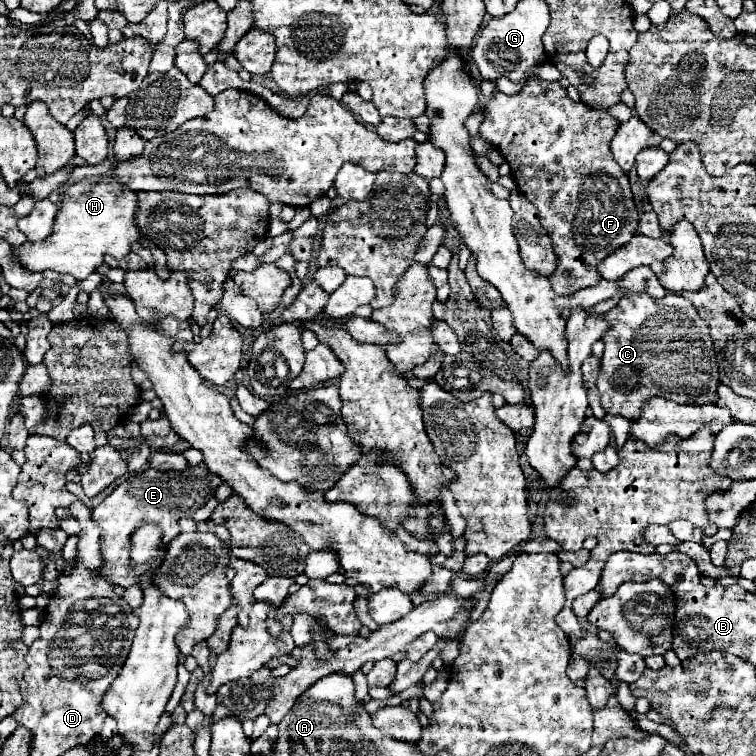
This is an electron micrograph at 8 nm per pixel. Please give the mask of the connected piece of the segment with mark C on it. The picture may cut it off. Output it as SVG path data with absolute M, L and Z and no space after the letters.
M624 297L614 309L602 313L602 317L610 323L610 329L602 335L606 349L596 385L606 413L632 421L640 415L642 403L654 395L684 405L718 401L716 387L720 385L720 373L710 329L686 297Z

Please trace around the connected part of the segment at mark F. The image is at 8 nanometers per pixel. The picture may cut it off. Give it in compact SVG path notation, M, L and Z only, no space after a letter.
M530 77L522 91L506 95L494 91L486 103L486 119L480 125L480 137L488 139L494 147L500 145L500 153L512 169L512 177L518 191L526 195L538 209L538 217L558 253L558 267L550 275L552 289L558 295L572 295L584 287L596 285L602 277L598 275L598 263L632 239L638 231L638 209L630 191L628 175L618 167L610 155L610 141L618 129L618 119L608 111L596 111L582 101L572 101L566 89L556 81L542 81Z

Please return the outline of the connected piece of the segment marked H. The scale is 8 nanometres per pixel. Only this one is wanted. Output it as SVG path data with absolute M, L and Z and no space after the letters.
M110 175L82 179L68 186L62 195L62 205L50 239L40 243L24 243L14 249L14 253L28 271L52 269L58 273L68 273L74 279L86 279L102 265L104 255L124 259L134 251L134 245L140 245L144 235L138 231L136 211L138 193L122 187L118 177Z

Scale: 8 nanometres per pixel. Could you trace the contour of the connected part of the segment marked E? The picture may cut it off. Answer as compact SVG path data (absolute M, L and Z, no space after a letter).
M196 465L184 471L166 471L166 473L156 469L146 469L122 481L92 511L92 517L102 527L100 547L104 565L98 569L98 577L110 581L112 585L122 585L122 587L132 585L134 577L128 571L128 561L130 561L130 535L134 533L134 529L148 521L158 521L160 527L164 529L166 541L170 543L180 533L178 519L192 515L200 505L204 505L214 495L220 483L222 479L212 471L208 471L206 465Z

